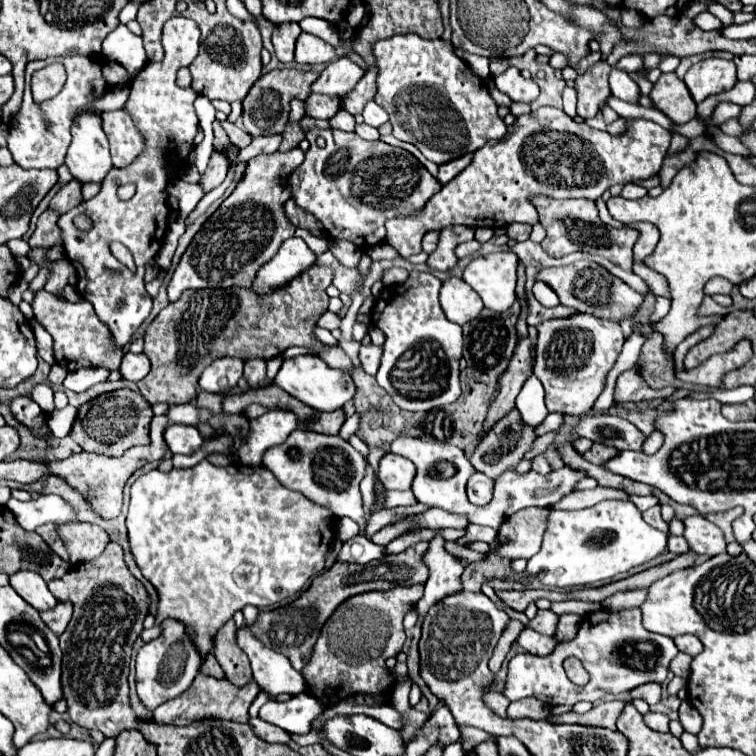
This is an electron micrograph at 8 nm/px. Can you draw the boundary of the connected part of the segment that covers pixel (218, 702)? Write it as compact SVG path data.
M198 674L194 678L192 686L180 698L174 698L170 702L164 702L164 706L158 706L154 710L152 720L156 724L172 724L172 726L188 726L188 724L192 724L196 720L204 720L204 718L248 722L248 708L256 696L258 696L256 682L244 686L244 688L236 688L226 678L218 680L218 678L206 676L206 674Z

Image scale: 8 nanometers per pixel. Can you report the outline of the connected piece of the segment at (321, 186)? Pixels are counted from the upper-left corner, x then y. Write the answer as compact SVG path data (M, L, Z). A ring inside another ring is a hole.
M310 128L306 132L306 138L310 142L310 150L306 152L302 166L288 180L288 186L292 186L296 204L302 210L314 214L324 224L330 238L350 240L362 250L368 250L384 242L384 222L388 218L408 216L408 214L422 210L422 206L434 196L434 192L440 190L440 184L434 180L434 176L430 176L430 172L410 152L402 148L394 148L382 140L368 142L368 140L362 140L358 134L332 130L332 128L328 130ZM318 136L326 140L324 148L316 146Z

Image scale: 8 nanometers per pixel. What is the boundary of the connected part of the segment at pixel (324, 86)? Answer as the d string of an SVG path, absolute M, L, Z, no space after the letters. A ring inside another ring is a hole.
M338 58L322 70L320 78L312 84L312 92L328 96L344 96L358 84L360 78L362 68L356 62L352 62L350 58Z

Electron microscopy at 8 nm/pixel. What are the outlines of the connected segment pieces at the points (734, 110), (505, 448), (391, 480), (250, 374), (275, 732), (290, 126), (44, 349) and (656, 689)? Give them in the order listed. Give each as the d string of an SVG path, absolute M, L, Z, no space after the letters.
M720 102L714 110L714 116L708 120L708 126L720 126L722 122L730 120L730 118L736 118L740 114L740 106L736 104L730 104L730 102Z
M512 410L504 422L496 424L490 434L484 436L484 442L476 446L470 462L476 472L486 476L500 476L504 470L514 468L514 464L522 460L534 440L534 430L528 430L528 426L520 422L518 410Z
M388 452L380 460L378 478L388 490L410 490L412 474L416 474L416 468L402 456Z
M250 360L244 364L244 378L252 386L258 386L266 378L266 360Z
M252 718L252 720L250 720L250 726L252 726L254 734L256 734L258 738L266 740L266 742L282 742L282 744L288 744L288 742L290 742L290 734L288 734L288 732L284 732L284 730L280 730L278 726L268 724L268 722L260 720L260 718Z
M298 122L287 123L282 134L283 140L279 147L279 151L286 152L295 147L299 147L299 143L305 139L305 133L299 126Z
M32 320L32 328L34 328L34 336L36 336L36 348L38 348L38 354L44 362L48 362L50 366L56 364L56 358L54 358L54 350L52 350L52 336Z
M644 684L644 686L638 686L636 690L632 690L632 698L642 698L644 702L648 702L650 706L660 702L660 692L662 692L662 686L660 684Z

